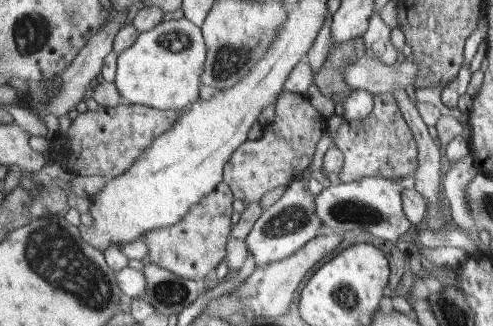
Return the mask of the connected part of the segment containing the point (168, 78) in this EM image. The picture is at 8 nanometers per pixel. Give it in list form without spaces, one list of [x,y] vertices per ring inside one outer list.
[[[165,21],[140,33],[137,43],[117,57],[113,82],[124,103],[141,104],[158,110],[183,110],[199,100],[199,75],[203,74],[205,48],[201,29],[191,21]]]

